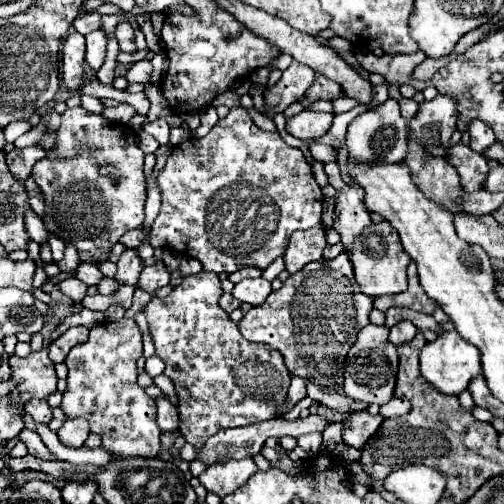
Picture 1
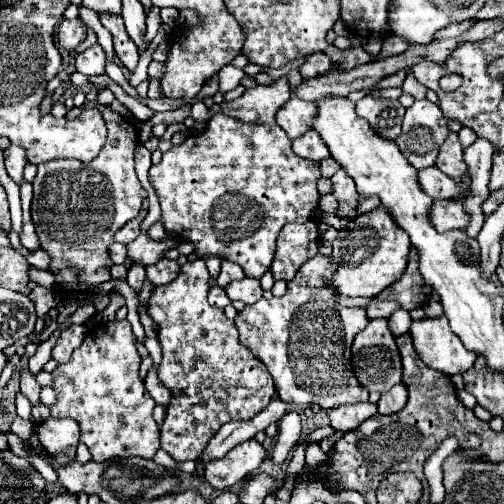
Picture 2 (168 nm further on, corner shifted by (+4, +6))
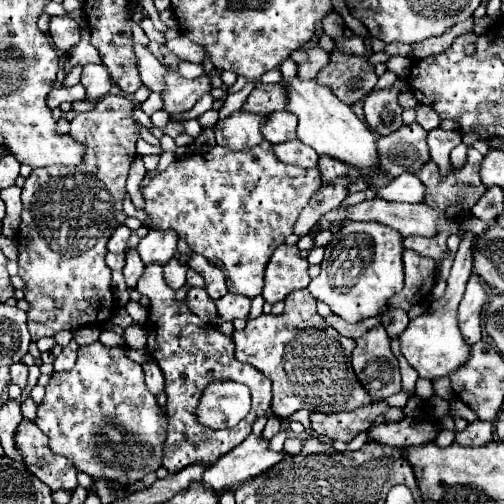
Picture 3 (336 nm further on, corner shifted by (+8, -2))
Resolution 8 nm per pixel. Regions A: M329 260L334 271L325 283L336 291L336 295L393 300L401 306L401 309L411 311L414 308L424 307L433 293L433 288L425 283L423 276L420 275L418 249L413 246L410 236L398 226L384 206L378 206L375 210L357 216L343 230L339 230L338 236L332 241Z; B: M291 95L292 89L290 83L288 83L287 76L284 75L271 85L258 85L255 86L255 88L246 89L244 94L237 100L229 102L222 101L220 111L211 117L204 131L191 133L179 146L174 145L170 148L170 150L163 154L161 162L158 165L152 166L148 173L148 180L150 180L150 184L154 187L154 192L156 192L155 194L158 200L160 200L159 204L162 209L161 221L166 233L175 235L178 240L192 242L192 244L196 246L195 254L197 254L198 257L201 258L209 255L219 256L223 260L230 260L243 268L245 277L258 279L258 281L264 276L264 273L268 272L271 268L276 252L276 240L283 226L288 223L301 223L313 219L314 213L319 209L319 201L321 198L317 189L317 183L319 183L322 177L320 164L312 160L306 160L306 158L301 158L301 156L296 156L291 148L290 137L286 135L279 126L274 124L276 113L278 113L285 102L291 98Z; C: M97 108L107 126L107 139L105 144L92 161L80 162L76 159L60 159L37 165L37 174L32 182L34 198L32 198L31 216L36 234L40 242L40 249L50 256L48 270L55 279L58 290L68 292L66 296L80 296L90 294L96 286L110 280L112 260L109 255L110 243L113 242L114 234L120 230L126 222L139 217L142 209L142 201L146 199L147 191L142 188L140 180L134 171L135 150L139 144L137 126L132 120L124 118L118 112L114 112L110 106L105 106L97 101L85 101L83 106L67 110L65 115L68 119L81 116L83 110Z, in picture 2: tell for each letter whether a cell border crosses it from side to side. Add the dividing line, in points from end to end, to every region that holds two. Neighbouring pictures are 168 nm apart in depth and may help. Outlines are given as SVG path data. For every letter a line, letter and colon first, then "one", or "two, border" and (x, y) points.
A: two, border (412, 244), (409, 247), (403, 274), (394, 283), (388, 285), (377, 297)
B: two, border (218, 111), (243, 123), (273, 124)
C: one

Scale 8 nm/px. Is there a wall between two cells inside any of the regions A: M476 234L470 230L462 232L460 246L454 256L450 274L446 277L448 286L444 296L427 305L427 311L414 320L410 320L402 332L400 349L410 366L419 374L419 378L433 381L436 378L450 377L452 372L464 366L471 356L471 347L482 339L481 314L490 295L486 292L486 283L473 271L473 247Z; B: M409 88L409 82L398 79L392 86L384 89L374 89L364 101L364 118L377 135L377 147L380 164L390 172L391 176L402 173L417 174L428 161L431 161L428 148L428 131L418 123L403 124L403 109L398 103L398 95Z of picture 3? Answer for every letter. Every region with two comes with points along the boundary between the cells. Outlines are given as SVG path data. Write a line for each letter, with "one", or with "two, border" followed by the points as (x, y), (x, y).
A: two, border (472, 270), (457, 309), (459, 331), (464, 341), (471, 346)
B: two, border (402, 122), (390, 133), (377, 137)

